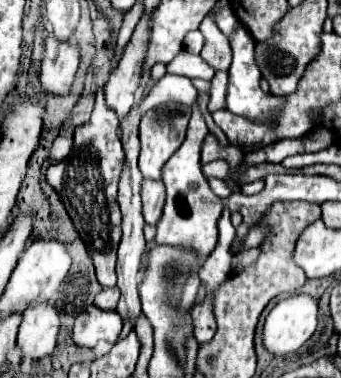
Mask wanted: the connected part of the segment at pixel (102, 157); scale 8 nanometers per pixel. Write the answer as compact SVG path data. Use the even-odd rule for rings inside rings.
M104 87L96 93L94 111L88 123L76 127L74 131L74 145L70 155L48 167L46 181L54 187L54 191L60 195L76 231L80 233L88 255L94 263L98 283L106 287L116 285L116 249L120 243L120 207L118 207L118 177L122 171L124 151L118 139L118 115L114 109L110 109L104 101Z

